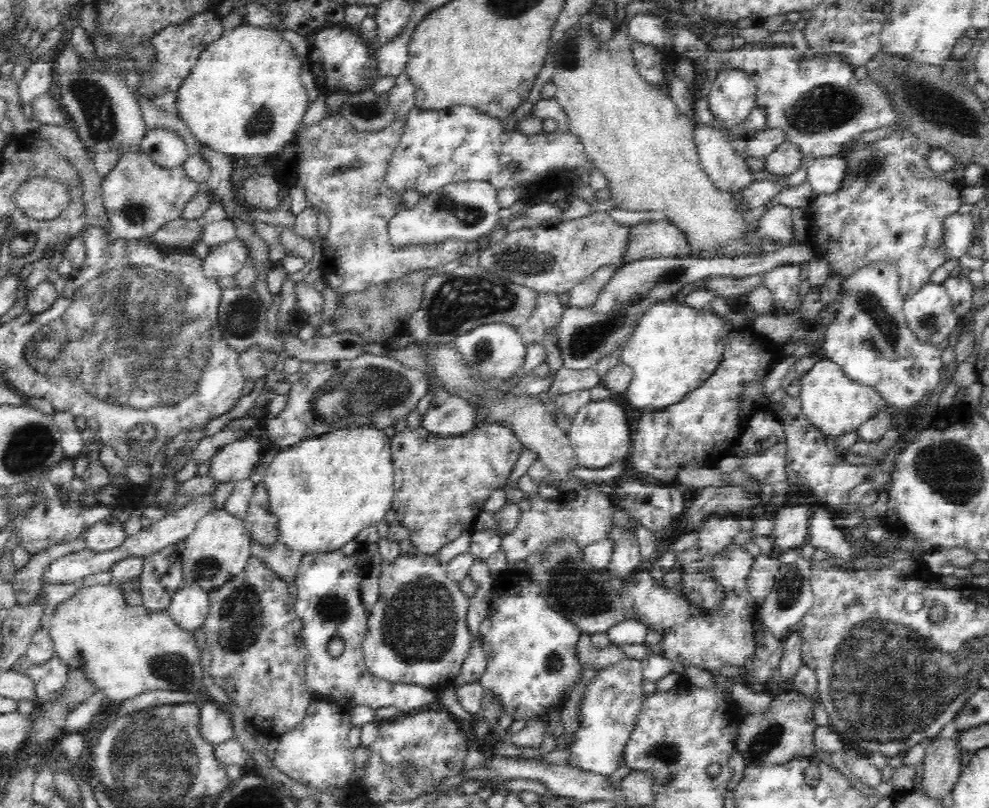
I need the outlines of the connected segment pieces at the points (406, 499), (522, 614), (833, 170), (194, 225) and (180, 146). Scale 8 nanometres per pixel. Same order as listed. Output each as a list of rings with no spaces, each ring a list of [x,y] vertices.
[[[502,417],[474,426],[458,438],[440,438],[421,428],[410,428],[407,425],[392,434],[391,443],[394,477],[391,508],[397,513],[395,523],[408,528],[409,540],[417,547],[418,552],[430,554],[460,536],[468,520],[483,510],[482,505],[490,492],[495,488],[504,488],[514,462],[524,450],[514,425],[508,419],[504,421]]]
[[[509,573],[497,575],[491,585],[491,599],[489,600],[489,613],[488,618],[491,620],[491,628],[488,633],[484,635],[484,644],[488,653],[488,670],[486,676],[481,679],[485,689],[492,689],[502,700],[506,707],[505,714],[514,716],[514,719],[521,717],[532,716],[532,714],[541,714],[549,712],[553,707],[560,706],[560,690],[564,688],[564,684],[568,684],[568,681],[574,680],[574,676],[577,673],[576,657],[573,655],[573,646],[580,633],[575,629],[573,622],[570,622],[562,613],[556,612],[553,606],[544,598],[542,594],[542,585],[538,582],[538,579],[532,576],[522,576],[521,574]]]
[[[839,155],[812,157],[806,169],[805,182],[814,196],[834,192],[843,173],[843,160]]]
[[[176,218],[159,229],[152,237],[162,246],[193,247],[202,240],[201,221],[184,221]]]
[[[174,128],[146,129],[138,143],[138,150],[148,153],[158,164],[184,162],[188,146]]]

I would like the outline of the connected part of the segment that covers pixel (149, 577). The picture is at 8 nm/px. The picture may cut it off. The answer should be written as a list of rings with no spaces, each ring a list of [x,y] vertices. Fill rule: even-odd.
[[[172,544],[146,555],[140,574],[142,606],[150,612],[166,612],[170,595],[183,583],[182,544]]]

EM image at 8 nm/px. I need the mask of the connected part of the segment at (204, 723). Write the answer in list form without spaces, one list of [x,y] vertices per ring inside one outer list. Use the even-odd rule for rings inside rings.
[[[210,701],[200,704],[196,729],[200,743],[210,746],[220,744],[233,735],[230,714]]]

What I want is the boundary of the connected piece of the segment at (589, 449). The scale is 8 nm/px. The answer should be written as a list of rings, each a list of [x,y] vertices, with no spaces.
[[[589,400],[572,414],[571,426],[567,431],[570,448],[576,460],[586,468],[604,468],[623,458],[630,457],[632,437],[626,423],[626,406],[612,400]]]

